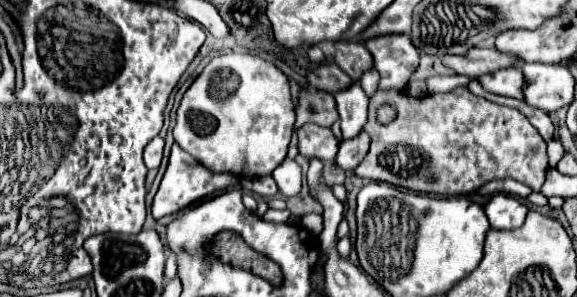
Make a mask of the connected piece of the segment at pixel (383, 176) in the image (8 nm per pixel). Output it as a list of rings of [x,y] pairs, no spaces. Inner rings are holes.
[[[458,86],[444,94],[426,94],[422,98],[408,96],[406,88],[402,90],[378,90],[370,98],[368,106],[368,122],[364,124],[364,132],[370,136],[370,150],[364,160],[356,166],[356,176],[388,182],[392,186],[400,186],[420,194],[436,194],[436,196],[460,196],[472,194],[480,186],[500,178],[514,178],[532,186],[534,192],[540,190],[546,170],[546,142],[538,134],[538,130],[516,110],[510,106],[492,104],[480,96],[474,96],[468,86]],[[382,102],[394,102],[398,106],[398,118],[390,122],[390,126],[378,126],[374,114]]]

